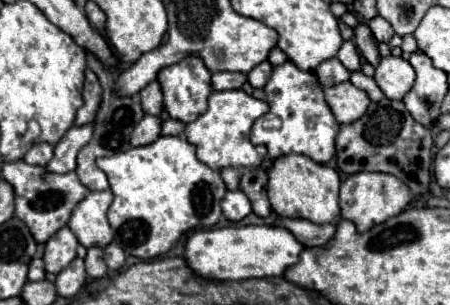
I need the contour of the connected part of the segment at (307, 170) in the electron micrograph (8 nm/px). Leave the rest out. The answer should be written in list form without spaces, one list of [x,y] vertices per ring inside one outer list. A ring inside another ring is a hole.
[[[283,154],[275,160],[271,160],[271,168],[267,170],[269,182],[267,182],[267,194],[269,194],[269,202],[271,208],[277,216],[283,218],[305,218],[311,220],[315,224],[331,224],[339,220],[339,174],[337,170],[325,166],[325,164],[317,164],[307,156],[301,154]]]

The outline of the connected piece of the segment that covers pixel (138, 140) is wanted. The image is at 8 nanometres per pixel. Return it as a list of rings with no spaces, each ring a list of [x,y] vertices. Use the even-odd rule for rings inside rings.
[[[143,116],[131,134],[131,146],[147,146],[155,142],[161,134],[161,120],[157,116]]]

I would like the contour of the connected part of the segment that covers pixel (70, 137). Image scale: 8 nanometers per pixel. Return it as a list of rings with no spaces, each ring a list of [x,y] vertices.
[[[89,122],[85,126],[73,126],[57,144],[55,144],[55,154],[53,160],[47,164],[49,172],[71,172],[75,170],[75,160],[77,152],[85,142],[89,142],[93,134],[95,122]]]

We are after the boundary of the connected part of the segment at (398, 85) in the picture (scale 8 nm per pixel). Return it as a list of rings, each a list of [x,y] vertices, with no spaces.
[[[387,56],[379,60],[373,78],[387,98],[401,100],[411,90],[415,74],[413,74],[413,66],[409,66],[407,60]]]

